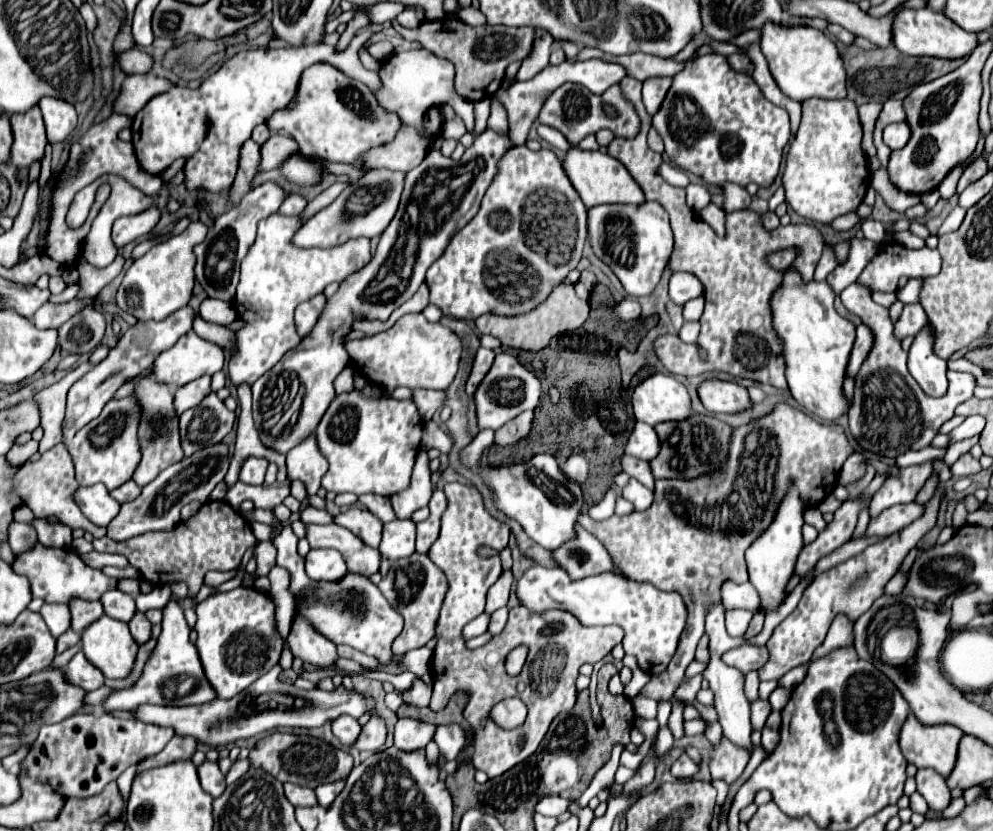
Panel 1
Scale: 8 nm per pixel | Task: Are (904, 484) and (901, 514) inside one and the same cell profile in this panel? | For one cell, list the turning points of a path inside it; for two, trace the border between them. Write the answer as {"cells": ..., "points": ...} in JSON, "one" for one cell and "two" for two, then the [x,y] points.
{"cells":"two","points":[[871,518],[876,519],[883,511],[885,511],[885,509],[890,508],[890,506],[912,503],[913,501],[915,501]]}

